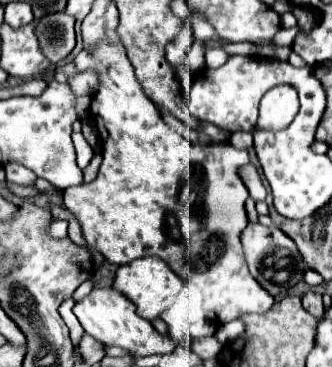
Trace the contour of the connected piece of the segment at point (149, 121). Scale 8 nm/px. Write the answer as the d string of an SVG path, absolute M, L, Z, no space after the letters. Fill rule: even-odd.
M100 44L90 60L90 68L98 70L102 78L102 84L92 98L90 112L102 140L104 160L98 176L90 184L72 186L62 194L64 206L82 224L82 234L88 246L98 250L108 262L118 266L142 256L158 256L176 274L182 276L182 264L192 264L192 268L206 278L204 310L214 324L226 324L252 312L266 314L274 306L274 300L248 272L244 250L240 244L240 234L248 226L248 216L244 210L248 190L244 188L238 172L244 164L250 162L248 150L238 150L230 142L192 144L174 128L170 128L136 80L134 68L120 44ZM168 172L174 174L174 180L166 178Z

